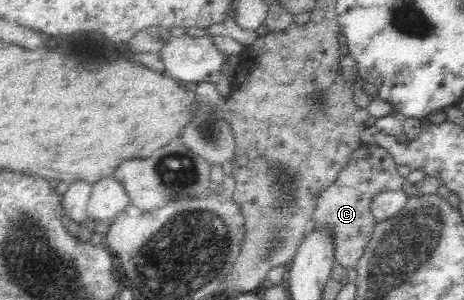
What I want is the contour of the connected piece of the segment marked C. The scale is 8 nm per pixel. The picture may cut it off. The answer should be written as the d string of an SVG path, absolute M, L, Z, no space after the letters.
M376 145L358 147L336 180L323 188L316 198L308 232L330 231L336 265L356 270L378 224L370 209L374 196L390 190L402 190L405 181L406 178L398 173L398 165L386 149Z

